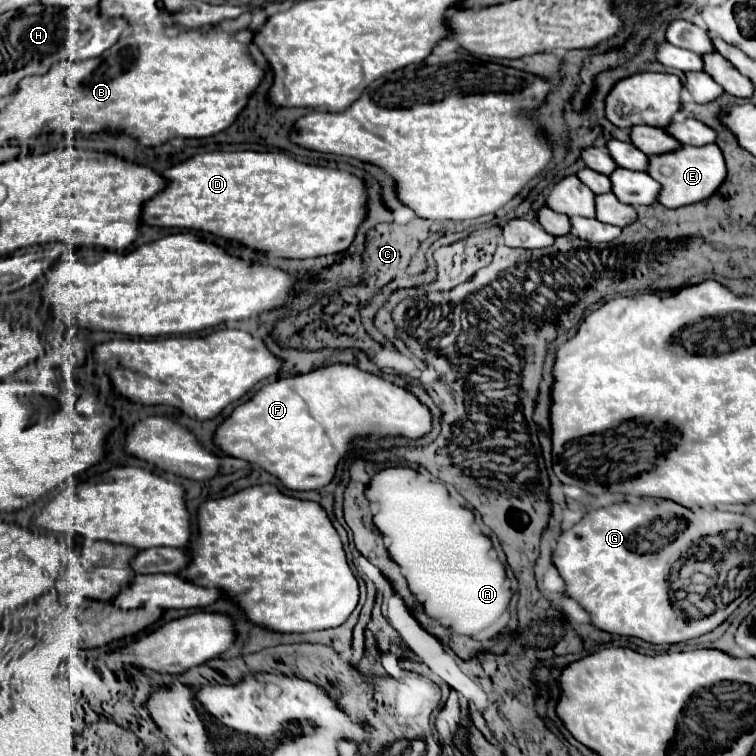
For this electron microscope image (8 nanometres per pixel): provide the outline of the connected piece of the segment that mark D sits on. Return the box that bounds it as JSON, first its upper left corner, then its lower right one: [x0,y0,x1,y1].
[141,151,369,259]

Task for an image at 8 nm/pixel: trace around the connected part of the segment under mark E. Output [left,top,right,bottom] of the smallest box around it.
[647,143,727,209]

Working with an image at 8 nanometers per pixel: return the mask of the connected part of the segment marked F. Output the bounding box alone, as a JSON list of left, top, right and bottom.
[215,363,433,491]

